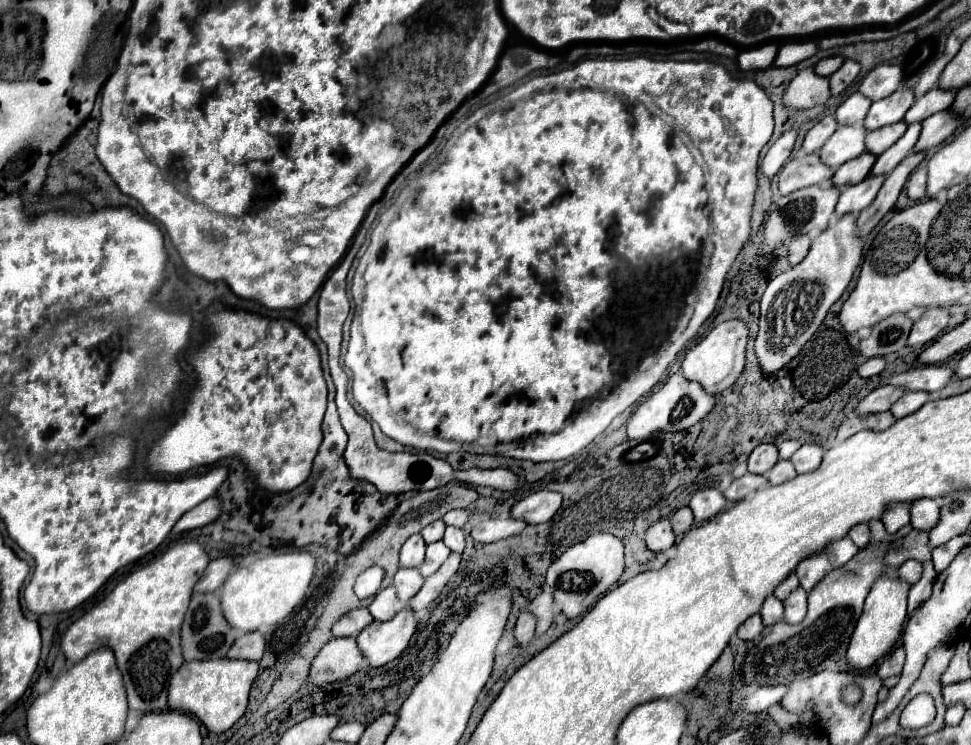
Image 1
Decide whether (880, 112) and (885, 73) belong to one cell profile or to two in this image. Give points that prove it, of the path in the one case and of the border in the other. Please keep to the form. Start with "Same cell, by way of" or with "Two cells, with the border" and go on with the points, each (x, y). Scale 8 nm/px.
Two cells, with the border (873, 101), (888, 97), (904, 84)

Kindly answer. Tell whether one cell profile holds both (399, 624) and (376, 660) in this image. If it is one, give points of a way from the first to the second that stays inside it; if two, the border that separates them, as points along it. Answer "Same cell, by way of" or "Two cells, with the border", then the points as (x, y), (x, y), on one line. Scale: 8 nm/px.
Same cell, by way of (379, 641)

